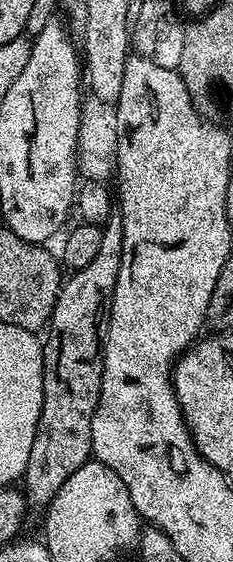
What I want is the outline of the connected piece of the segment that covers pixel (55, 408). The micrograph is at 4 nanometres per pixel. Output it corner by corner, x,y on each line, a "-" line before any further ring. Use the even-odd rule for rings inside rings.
114,214
102,228
100,251
88,266
71,271
65,277
56,298
42,349
44,406
24,477
26,507
31,513
49,508
60,486
91,459
92,414
96,414
100,402
102,381
102,341
106,339
121,257
122,218

